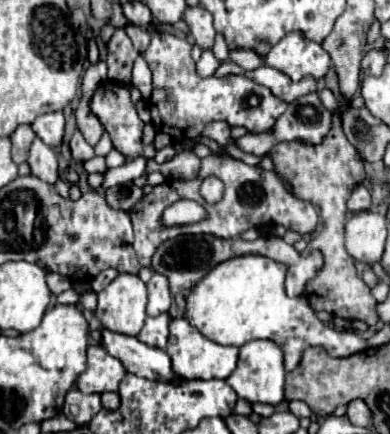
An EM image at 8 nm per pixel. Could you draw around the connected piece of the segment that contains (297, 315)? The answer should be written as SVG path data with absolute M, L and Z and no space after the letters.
M238 256L238 258L226 260L226 262L218 264L212 272L208 272L208 276L204 276L200 280L200 284L196 284L190 290L190 294L186 298L186 320L194 328L198 328L202 336L206 336L208 340L218 342L218 344L230 344L230 346L240 348L242 344L246 344L252 338L264 338L264 340L276 342L284 352L284 370L286 372L296 368L306 346L322 346L330 356L336 356L336 358L346 358L346 356L352 356L352 354L368 348L366 338L362 338L358 332L354 332L354 330L340 332L332 324L318 320L306 298L288 298L284 292L284 276L286 276L286 266L278 264L270 258L264 258L264 256Z

